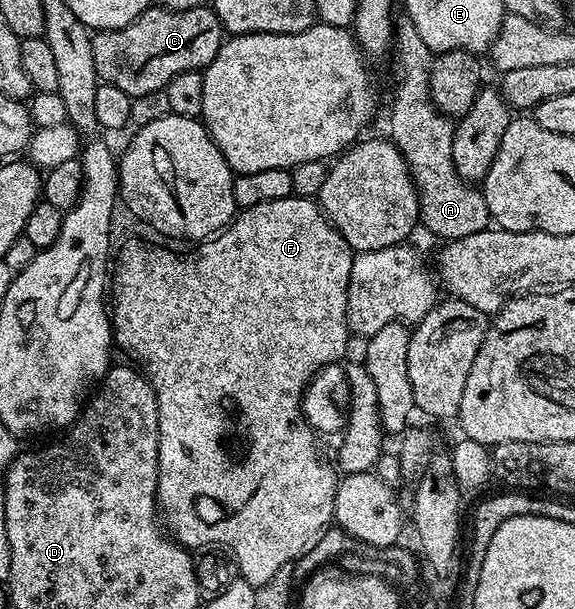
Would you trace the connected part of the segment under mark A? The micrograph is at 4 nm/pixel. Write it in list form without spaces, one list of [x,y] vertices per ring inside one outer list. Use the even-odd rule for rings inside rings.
[[[407,18],[396,21],[395,44],[396,47],[397,44],[401,47],[401,69],[397,72],[397,97],[393,100],[393,113],[389,116],[389,128],[393,131],[391,139],[403,154],[413,179],[413,185],[417,187],[417,197],[421,207],[420,223],[423,228],[425,224],[427,231],[434,232],[437,236],[445,236],[441,238],[456,238],[484,232],[491,224],[484,191],[459,178],[451,158],[454,121],[448,116],[441,115],[436,106],[429,101],[429,66],[433,62],[434,53],[430,52],[423,38],[419,38],[419,30],[415,30],[415,26]]]

